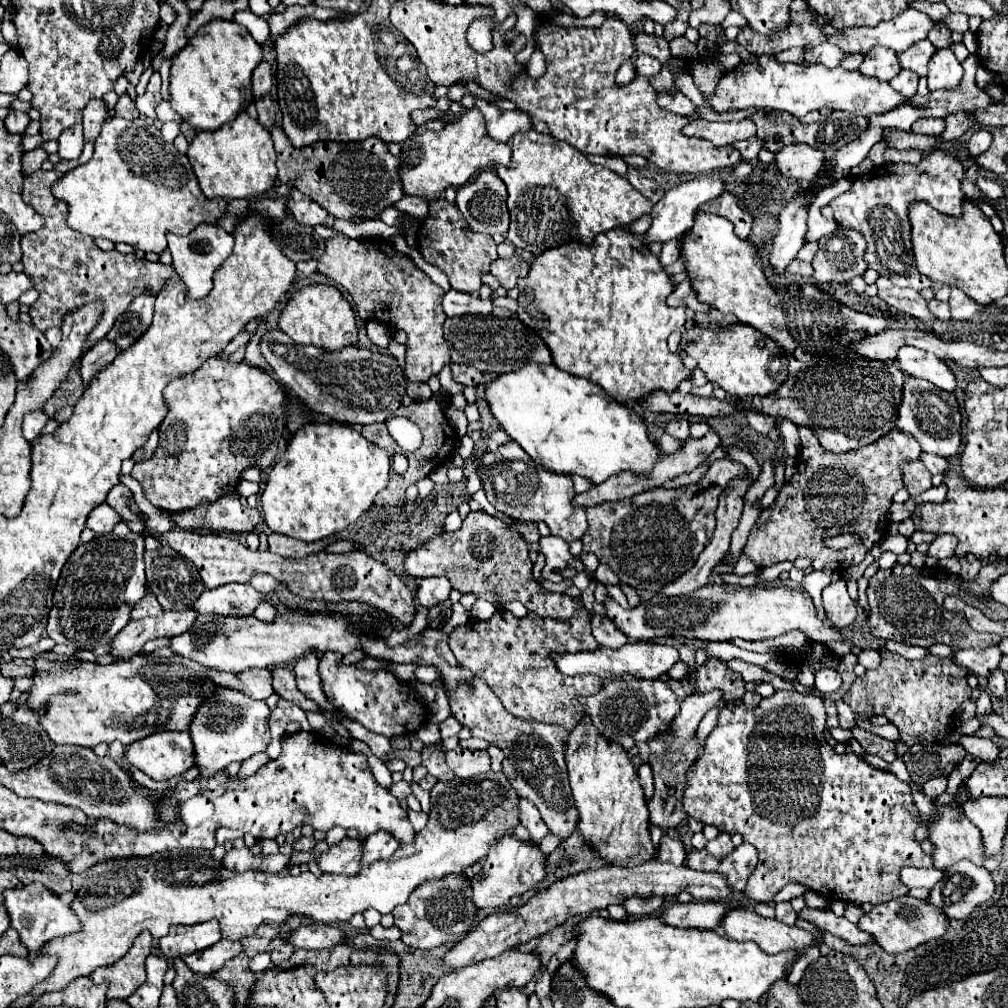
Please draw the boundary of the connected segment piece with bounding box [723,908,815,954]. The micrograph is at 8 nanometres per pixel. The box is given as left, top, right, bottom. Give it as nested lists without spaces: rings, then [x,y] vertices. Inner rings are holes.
[[[749,908],[731,910],[723,920],[723,932],[731,940],[755,942],[765,954],[777,954],[783,950],[803,952],[815,944],[811,932],[781,924],[779,920],[767,920]]]

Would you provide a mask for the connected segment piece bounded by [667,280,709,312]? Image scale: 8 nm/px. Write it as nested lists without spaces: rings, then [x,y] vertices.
[[[687,280],[677,284],[677,288],[669,294],[667,304],[669,306],[687,306],[693,312],[709,312],[709,306],[705,306],[703,302],[697,300],[697,296],[693,294],[693,288],[691,288],[691,284]]]

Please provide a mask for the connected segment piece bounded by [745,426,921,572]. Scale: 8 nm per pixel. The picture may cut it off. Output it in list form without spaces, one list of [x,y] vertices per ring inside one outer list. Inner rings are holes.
[[[799,426],[799,436],[801,450],[797,454],[797,472],[793,480],[781,488],[775,504],[761,514],[755,530],[749,532],[745,554],[761,568],[785,560],[793,562],[799,556],[809,558],[815,570],[843,572],[849,566],[861,564],[871,546],[887,534],[887,510],[893,494],[901,488],[899,464],[917,460],[921,456],[921,446],[911,434],[899,428],[893,428],[861,450],[843,454],[825,450],[807,426]],[[837,534],[857,534],[861,542],[843,550],[831,550],[823,544],[825,538]]]

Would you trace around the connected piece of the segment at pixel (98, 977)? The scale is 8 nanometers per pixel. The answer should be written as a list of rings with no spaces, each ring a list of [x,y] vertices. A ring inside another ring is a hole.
[[[141,932],[135,938],[131,950],[121,960],[117,960],[109,968],[97,968],[91,974],[91,980],[95,984],[103,980],[109,982],[109,1000],[125,1000],[129,998],[129,994],[133,994],[133,990],[137,990],[145,982],[145,958],[151,954],[151,942],[151,934]]]

